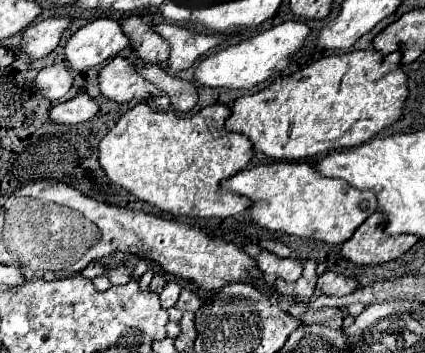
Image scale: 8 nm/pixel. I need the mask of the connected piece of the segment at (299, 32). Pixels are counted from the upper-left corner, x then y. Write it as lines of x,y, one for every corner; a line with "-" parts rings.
303,21
279,23
279,25
271,27
269,31
263,31
237,45
229,45
221,51
211,53
209,57
201,59
201,63
195,67
193,81
207,85
207,87
251,89
257,83
263,83
265,79
279,75
291,63
291,57
301,49
307,33
309,33
309,27

